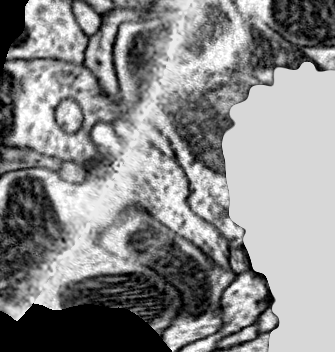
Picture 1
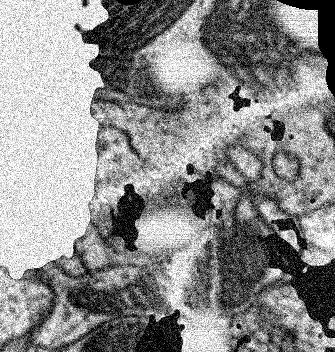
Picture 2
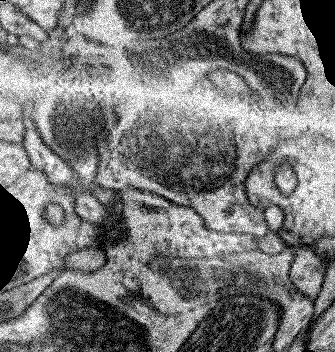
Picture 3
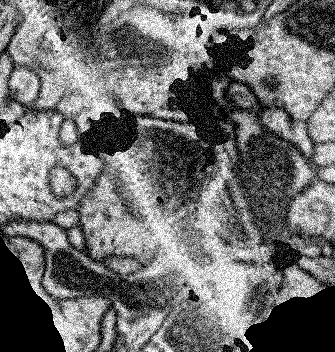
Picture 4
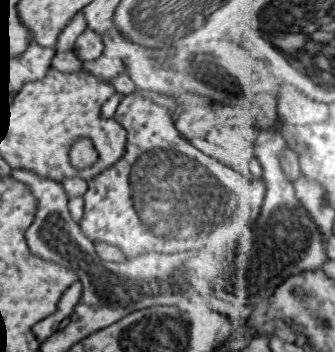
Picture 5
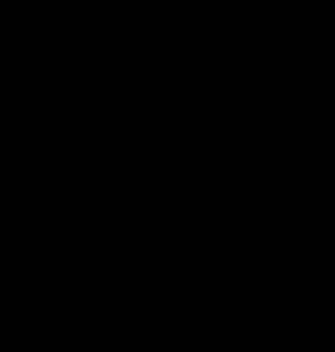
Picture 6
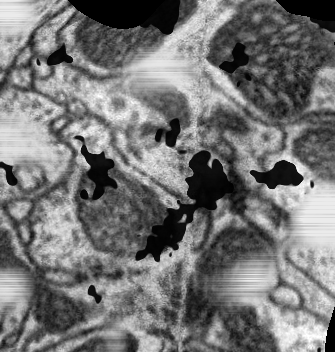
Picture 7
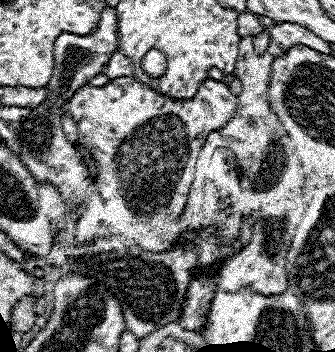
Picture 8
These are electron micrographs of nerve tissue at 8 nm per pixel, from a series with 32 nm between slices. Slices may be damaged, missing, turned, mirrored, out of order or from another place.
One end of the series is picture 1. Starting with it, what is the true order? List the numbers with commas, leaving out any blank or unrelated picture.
1, 2, 3, 4, 5, 7, 8

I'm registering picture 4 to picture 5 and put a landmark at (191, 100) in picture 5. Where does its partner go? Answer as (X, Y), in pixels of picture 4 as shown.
(128, 76)

